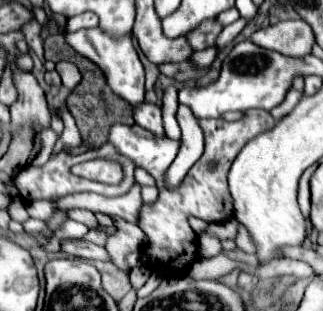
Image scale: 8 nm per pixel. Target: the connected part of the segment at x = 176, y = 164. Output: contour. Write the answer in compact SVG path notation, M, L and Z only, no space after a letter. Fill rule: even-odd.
M186 104L178 106L176 118L182 128L182 140L180 140L180 150L178 150L176 160L166 170L166 182L170 184L170 188L178 186L184 180L190 166L202 156L202 148L204 148L204 138L202 138L202 130L198 126L198 120L194 118L192 110Z

